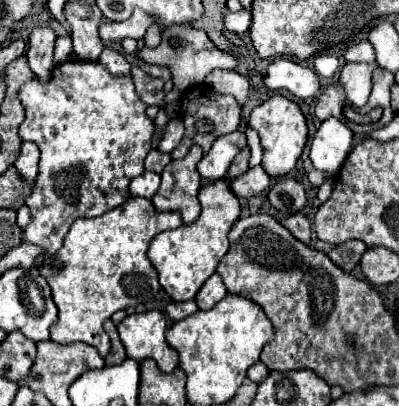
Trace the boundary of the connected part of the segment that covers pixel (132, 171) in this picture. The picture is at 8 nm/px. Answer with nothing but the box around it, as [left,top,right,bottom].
[18,60,154,254]

